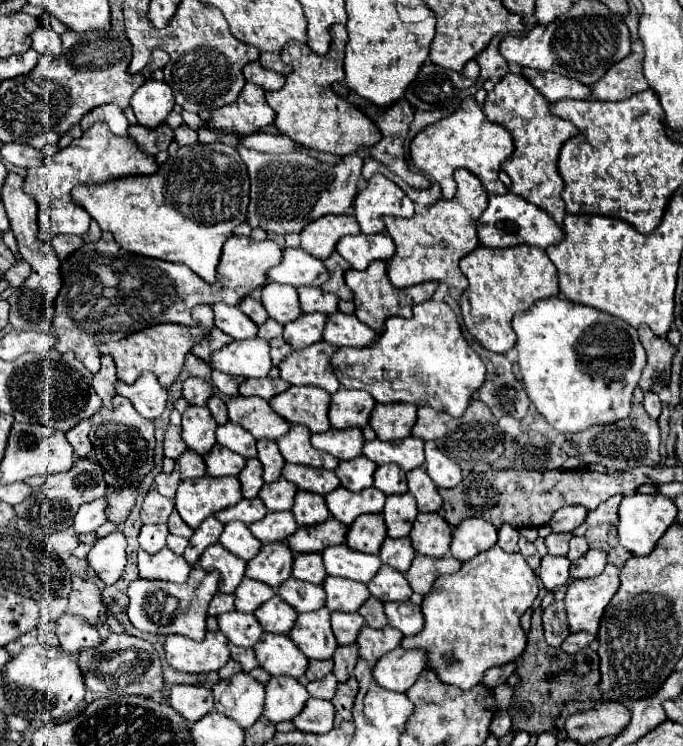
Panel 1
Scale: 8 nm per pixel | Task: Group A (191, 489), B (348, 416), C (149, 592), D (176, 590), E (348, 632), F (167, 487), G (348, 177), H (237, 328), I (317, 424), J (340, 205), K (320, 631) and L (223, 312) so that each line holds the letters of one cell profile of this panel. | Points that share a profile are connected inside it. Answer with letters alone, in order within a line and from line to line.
A
B
C D
E
F
G J
H L
I
K

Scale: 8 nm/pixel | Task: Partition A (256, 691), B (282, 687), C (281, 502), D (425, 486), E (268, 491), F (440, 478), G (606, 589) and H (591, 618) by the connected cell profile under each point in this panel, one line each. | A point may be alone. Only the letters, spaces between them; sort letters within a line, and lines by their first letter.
A
B
C E
D
F
G H

